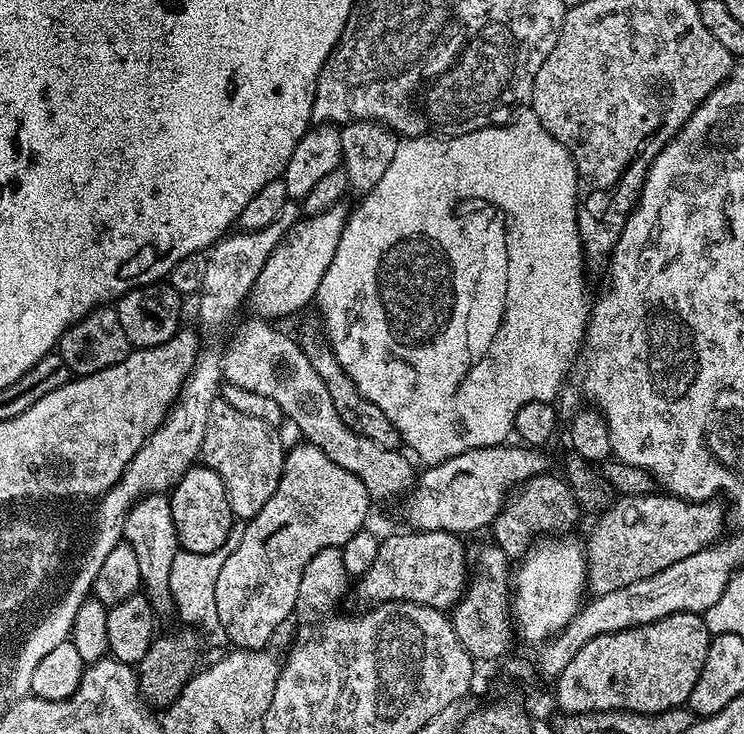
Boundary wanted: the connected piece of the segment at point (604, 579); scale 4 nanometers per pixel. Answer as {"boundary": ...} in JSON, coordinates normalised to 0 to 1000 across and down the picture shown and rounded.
{"boundary":[[[902,673],[882,674],[833,676],[817,693],[800,704],[801,715],[790,730],[790,741],[788,740],[788,801],[796,812],[820,809],[820,804],[836,804],[836,798],[847,798],[847,793],[863,793],[906,771],[906,766],[917,766],[917,760],[927,760],[927,755],[938,755],[945,747],[957,745],[969,734],[968,723],[973,719],[973,708],[976,714],[976,692],[966,680],[931,684]]]}

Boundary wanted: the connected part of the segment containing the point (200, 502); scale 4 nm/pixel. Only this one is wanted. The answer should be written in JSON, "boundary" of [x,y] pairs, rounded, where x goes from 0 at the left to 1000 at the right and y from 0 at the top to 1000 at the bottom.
{"boundary":[[[273,635],[254,638],[253,643],[230,666],[228,680],[237,733],[246,751],[282,755],[298,744],[304,737],[304,730],[309,726],[315,704],[306,688],[304,668],[298,662],[298,651],[293,651],[288,640]]]}

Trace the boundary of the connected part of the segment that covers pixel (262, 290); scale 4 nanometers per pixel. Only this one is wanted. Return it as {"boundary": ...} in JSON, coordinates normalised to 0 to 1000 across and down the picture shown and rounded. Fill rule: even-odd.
{"boundary":[[[456,275],[425,294],[405,297],[374,330],[331,407],[332,418],[339,418],[340,432],[359,439],[376,439],[374,436],[380,431],[392,431],[423,410],[425,396],[430,394],[438,368],[444,368],[444,357],[460,324],[462,304],[470,293],[469,285],[461,281]]]}

